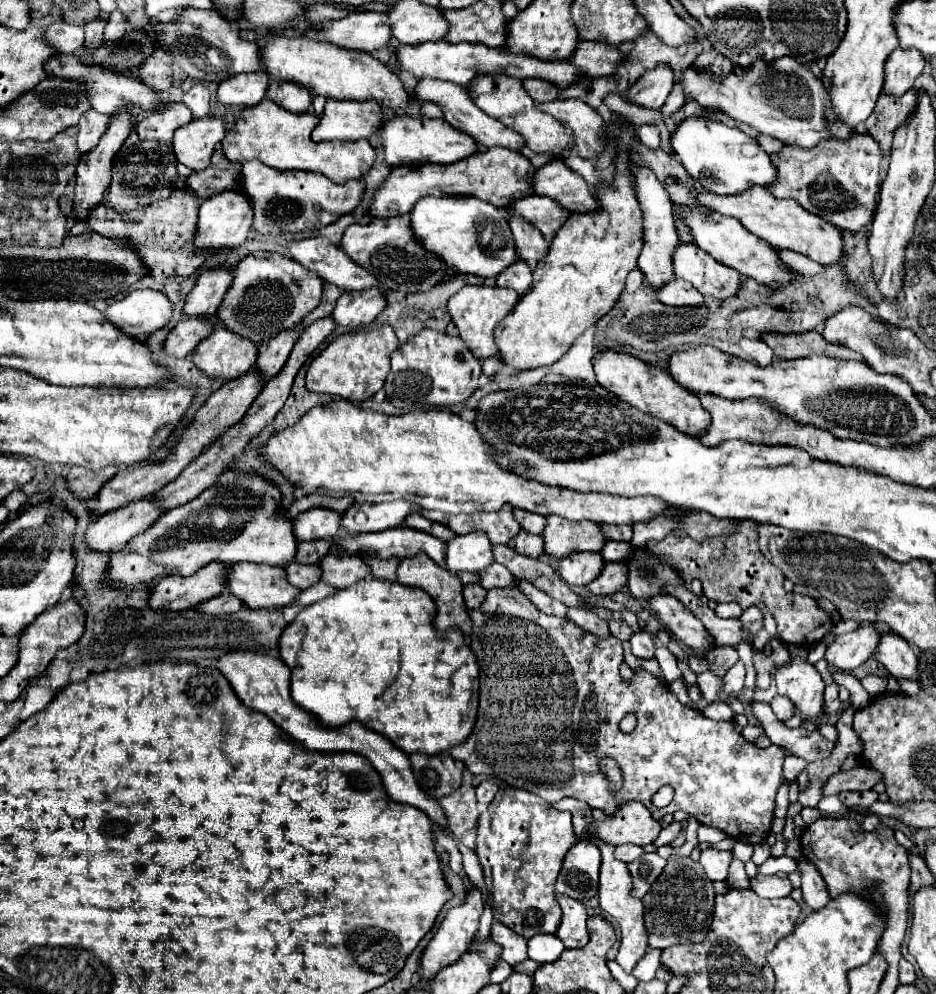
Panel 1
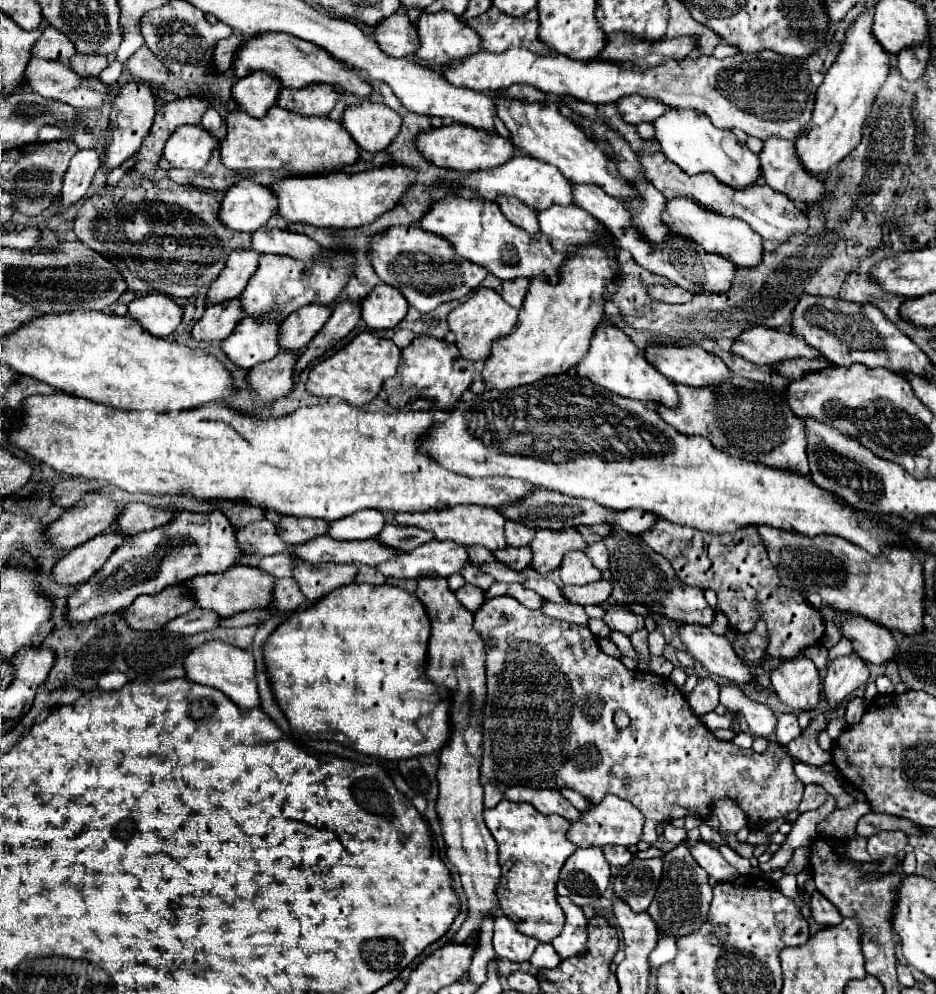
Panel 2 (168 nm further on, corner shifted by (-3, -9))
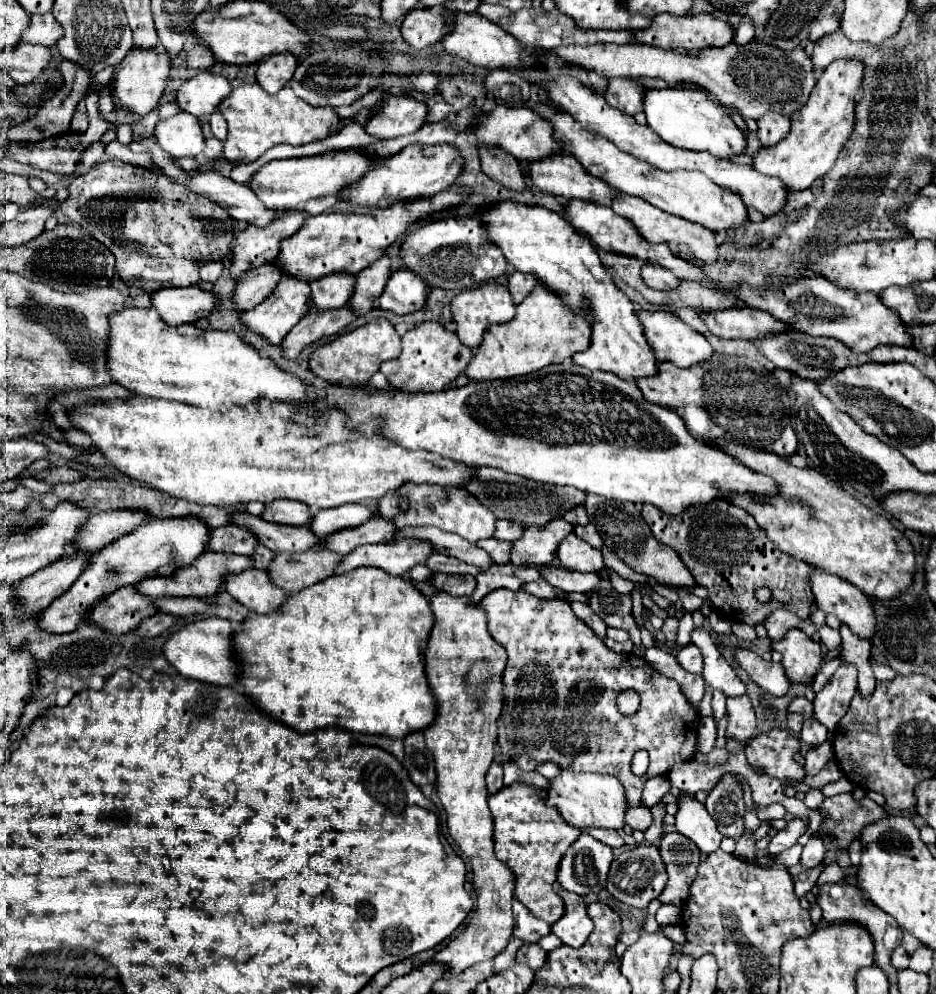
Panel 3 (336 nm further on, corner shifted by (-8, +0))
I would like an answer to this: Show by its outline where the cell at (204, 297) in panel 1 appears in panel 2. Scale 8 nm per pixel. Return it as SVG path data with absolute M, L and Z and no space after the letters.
M234 249L226 261L224 271L208 289L208 305L236 299L246 289L248 279L258 269L260 257L262 253L254 249Z

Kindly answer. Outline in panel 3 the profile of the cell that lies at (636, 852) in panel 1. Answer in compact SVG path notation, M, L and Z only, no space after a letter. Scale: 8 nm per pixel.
M585 830L587 834L591 834L593 838L597 838L597 840L601 840L601 842L605 842L607 846L611 846L611 848L621 848L621 846L625 846L625 842L623 842L623 838L615 832L615 830Z

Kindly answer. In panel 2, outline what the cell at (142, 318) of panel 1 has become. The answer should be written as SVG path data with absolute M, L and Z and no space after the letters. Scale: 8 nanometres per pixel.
M158 293L134 299L128 309L134 319L140 319L142 327L150 329L150 333L158 337L172 335L172 331L176 331L176 327L182 323L184 315L184 307L180 303L176 303L168 295Z

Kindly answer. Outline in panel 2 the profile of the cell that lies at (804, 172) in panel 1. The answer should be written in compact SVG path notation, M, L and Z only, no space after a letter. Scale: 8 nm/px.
M778 137L764 139L758 159L762 175L772 189L786 193L792 201L800 201L802 205L816 205L822 199L824 183L800 167L794 141Z

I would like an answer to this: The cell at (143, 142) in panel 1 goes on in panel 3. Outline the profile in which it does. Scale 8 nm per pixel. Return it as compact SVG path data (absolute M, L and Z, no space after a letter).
M199 72L185 80L175 92L175 104L197 118L209 116L219 108L219 102L231 94L229 82L221 74Z

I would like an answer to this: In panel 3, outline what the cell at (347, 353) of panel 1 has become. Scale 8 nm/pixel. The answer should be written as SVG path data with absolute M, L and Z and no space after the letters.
M379 318L375 322L363 324L353 332L347 332L333 342L319 346L311 358L309 368L317 378L323 378L327 382L345 382L353 386L367 386L371 376L379 372L381 362L399 358L401 354L401 336L395 332L393 324L385 318Z

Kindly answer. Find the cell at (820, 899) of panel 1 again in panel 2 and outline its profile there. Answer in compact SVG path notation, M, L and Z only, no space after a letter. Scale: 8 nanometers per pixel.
M814 891L812 893L812 899L810 899L810 909L812 909L812 917L818 925L822 927L830 927L830 925L838 925L842 921L842 915L840 911L836 911L836 907L824 899L822 893Z

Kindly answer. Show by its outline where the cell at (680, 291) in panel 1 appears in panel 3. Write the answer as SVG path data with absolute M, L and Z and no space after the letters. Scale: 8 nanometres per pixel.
M647 264L643 270L641 270L641 276L645 280L645 284L653 290L675 290L679 288L681 280L675 278L675 274L659 264Z

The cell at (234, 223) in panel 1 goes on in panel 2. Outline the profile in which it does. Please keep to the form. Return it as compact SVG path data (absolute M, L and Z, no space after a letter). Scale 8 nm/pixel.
M252 179L234 183L222 201L222 223L236 231L256 231L276 215L278 199L268 185Z

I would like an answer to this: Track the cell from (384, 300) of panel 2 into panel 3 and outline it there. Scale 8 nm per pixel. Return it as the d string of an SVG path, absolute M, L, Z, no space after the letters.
M409 270L393 272L383 294L373 302L375 308L389 310L397 316L411 314L425 304L429 294L429 286L417 278L417 274Z

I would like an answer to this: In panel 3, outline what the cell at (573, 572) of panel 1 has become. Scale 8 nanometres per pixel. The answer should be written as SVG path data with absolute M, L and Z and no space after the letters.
M569 534L559 550L557 558L561 560L561 566L575 572L601 572L605 568L603 556L597 548L589 546L585 540L577 538L575 534Z

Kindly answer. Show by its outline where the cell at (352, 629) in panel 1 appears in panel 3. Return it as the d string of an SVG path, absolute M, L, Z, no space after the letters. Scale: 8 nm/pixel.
M359 568L351 570L347 574L339 576L329 576L315 586L309 586L297 594L291 594L289 600L275 612L271 614L255 614L253 618L245 620L241 630L233 634L235 640L235 650L243 656L243 686L245 694L269 716L281 720L289 728L305 734L305 732L315 732L321 728L339 728L347 732L359 732L359 734L377 734L377 736L387 736L387 738L403 738L411 732L421 732L425 730L437 716L437 702L433 698L433 692L429 688L427 676L425 676L425 640L431 634L433 628L433 612L429 608L427 598L407 580L401 576L395 578L379 568Z

